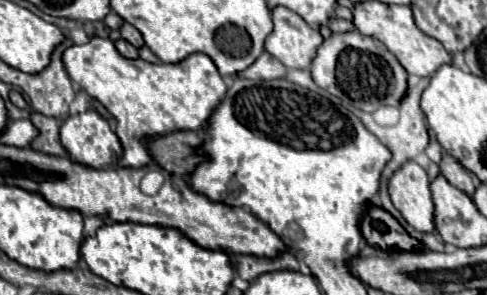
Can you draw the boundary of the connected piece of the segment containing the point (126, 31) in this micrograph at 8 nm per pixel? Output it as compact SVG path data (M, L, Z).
M125 22L125 24L121 26L121 36L123 36L127 42L131 42L135 48L141 48L141 46L143 46L143 36L141 36L141 32L139 32L135 26L131 26L129 22Z

